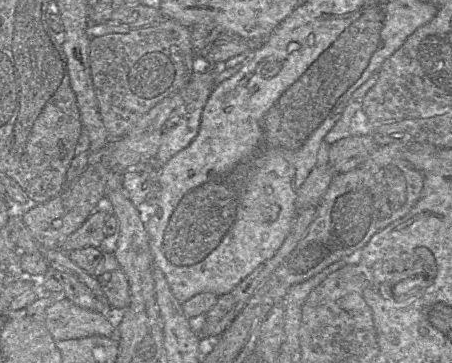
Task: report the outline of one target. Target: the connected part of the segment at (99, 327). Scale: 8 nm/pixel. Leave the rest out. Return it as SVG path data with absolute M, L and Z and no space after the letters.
M67 298L46 309L44 324L55 341L93 335L116 337L116 321L112 316L80 307Z

